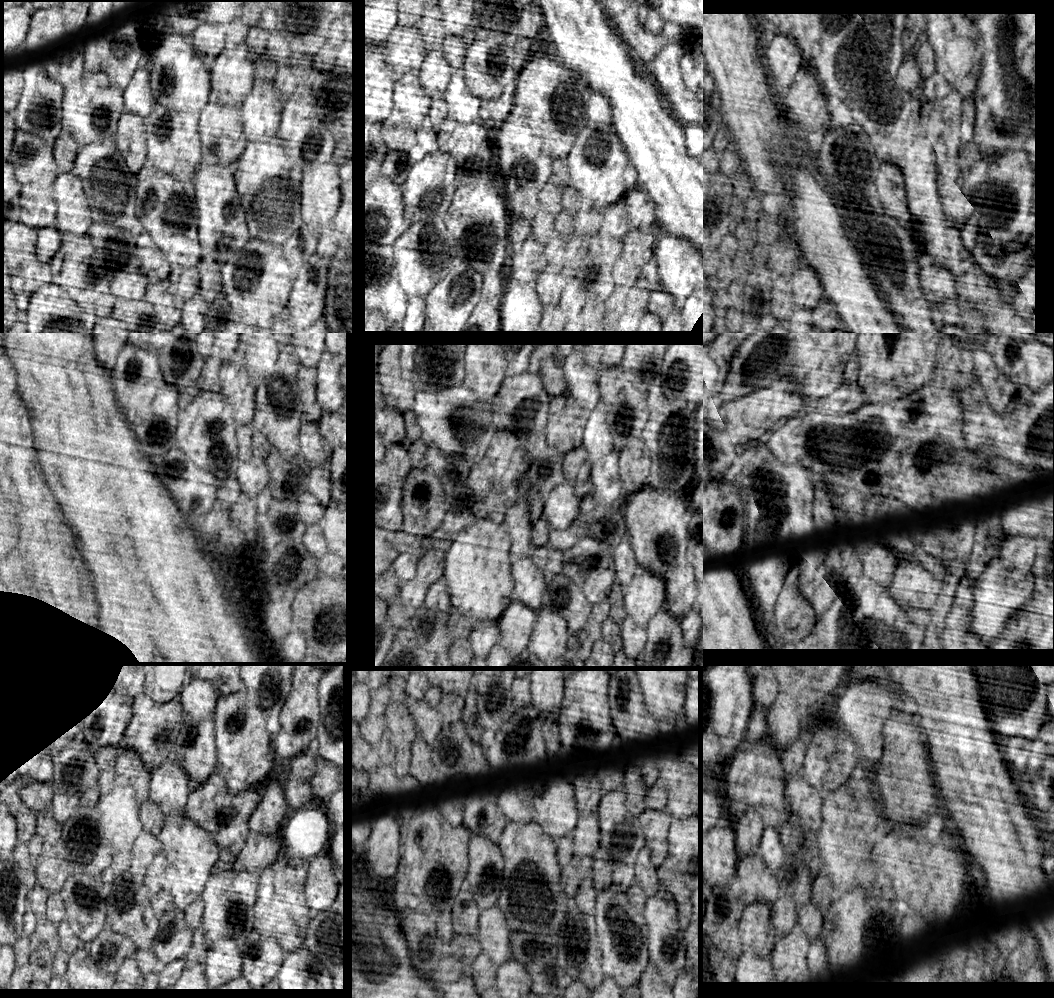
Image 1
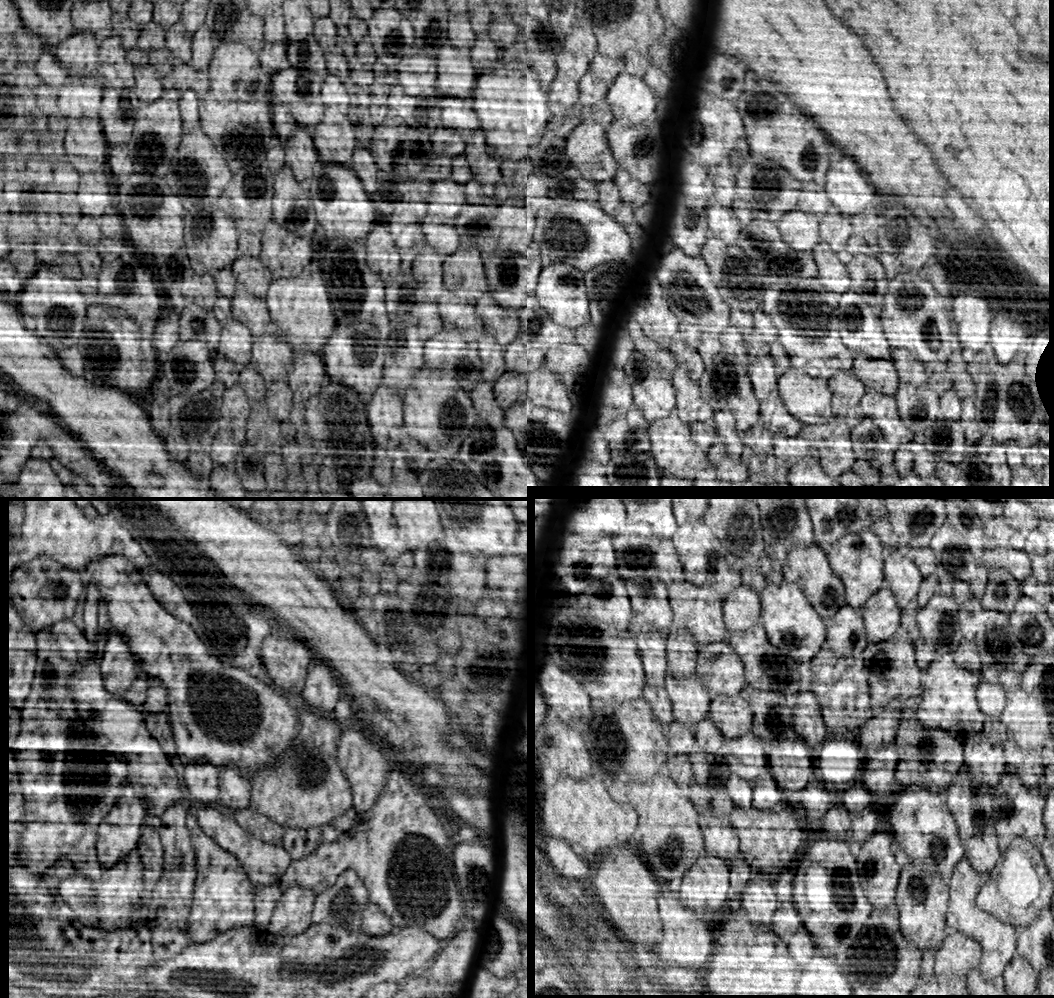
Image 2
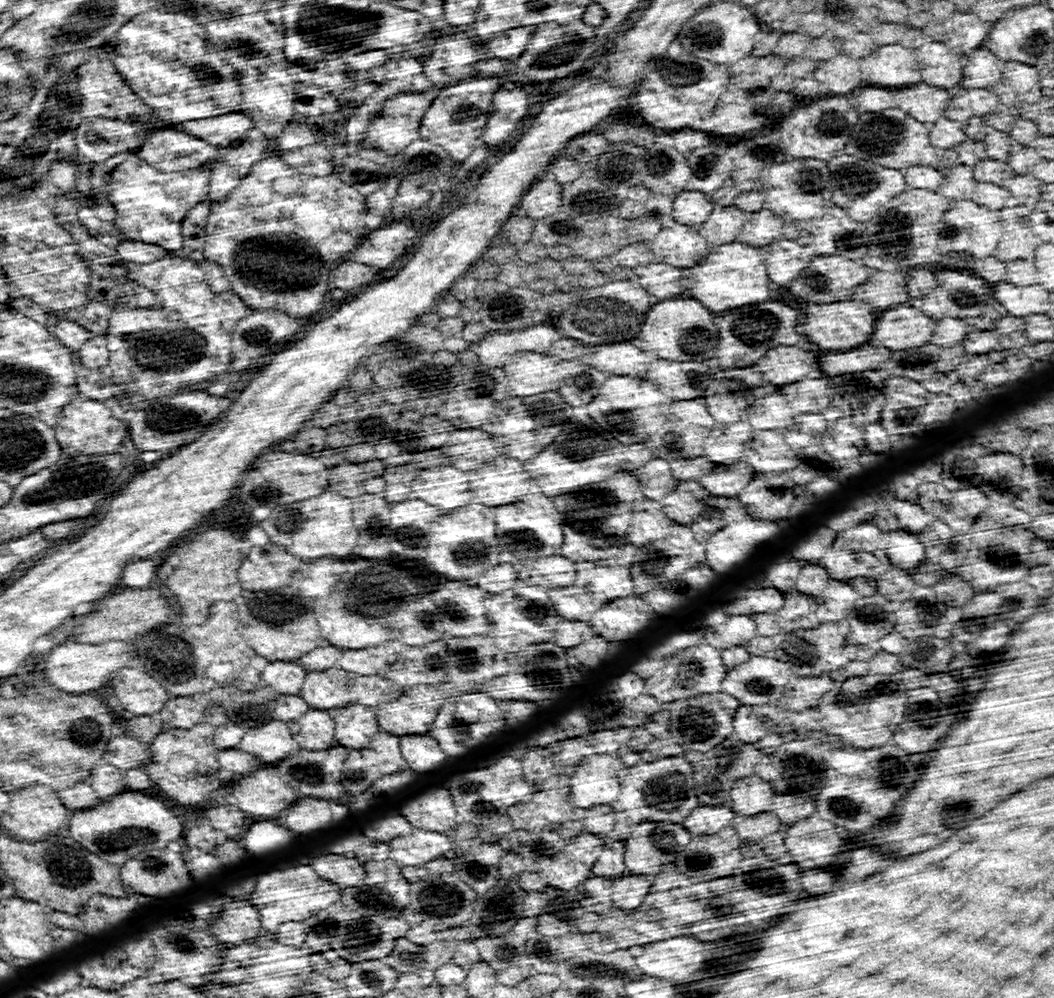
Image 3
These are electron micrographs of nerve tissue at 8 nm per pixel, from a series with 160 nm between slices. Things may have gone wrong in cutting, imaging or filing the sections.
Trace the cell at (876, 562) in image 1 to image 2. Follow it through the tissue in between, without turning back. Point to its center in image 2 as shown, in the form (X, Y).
(235, 786)

